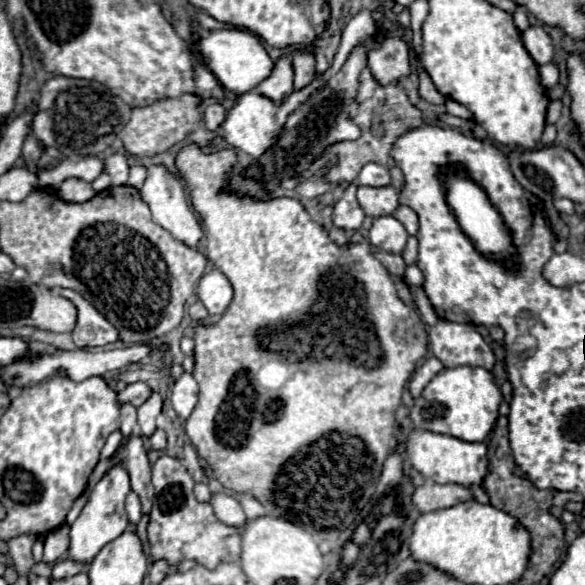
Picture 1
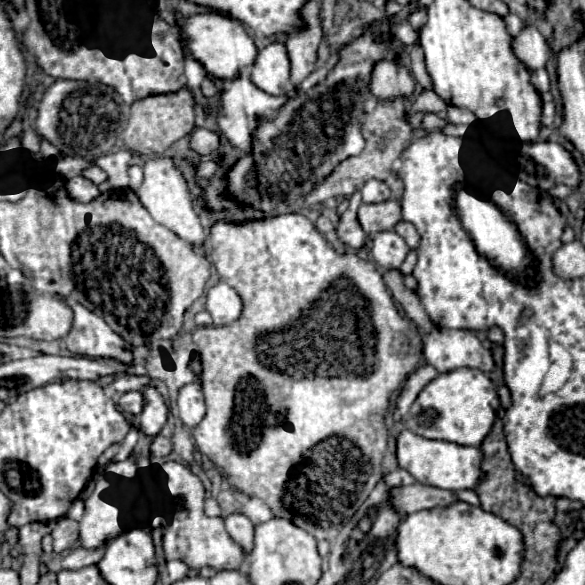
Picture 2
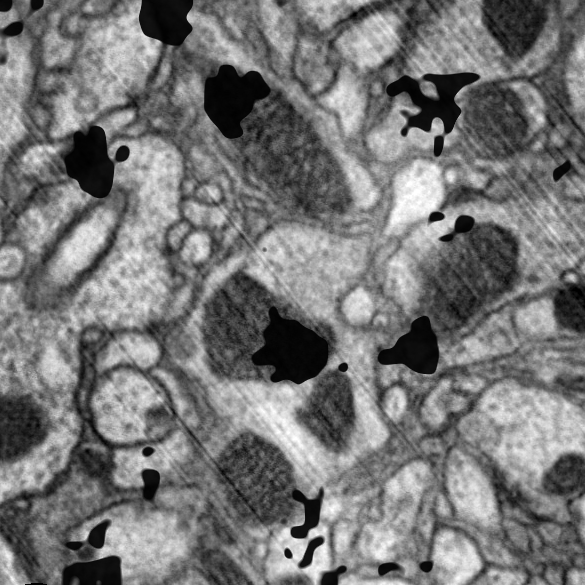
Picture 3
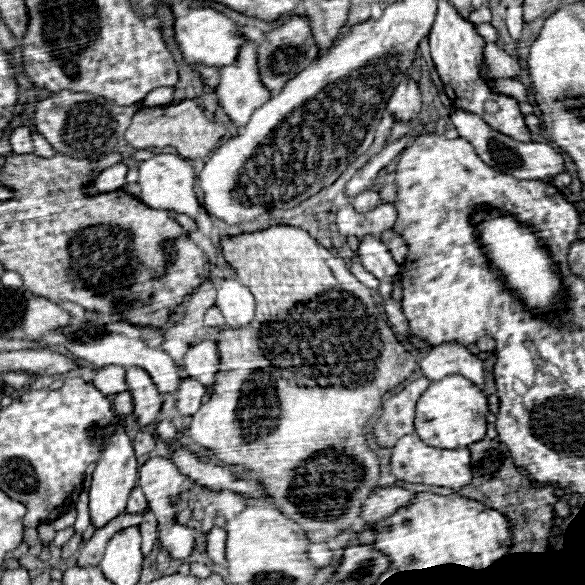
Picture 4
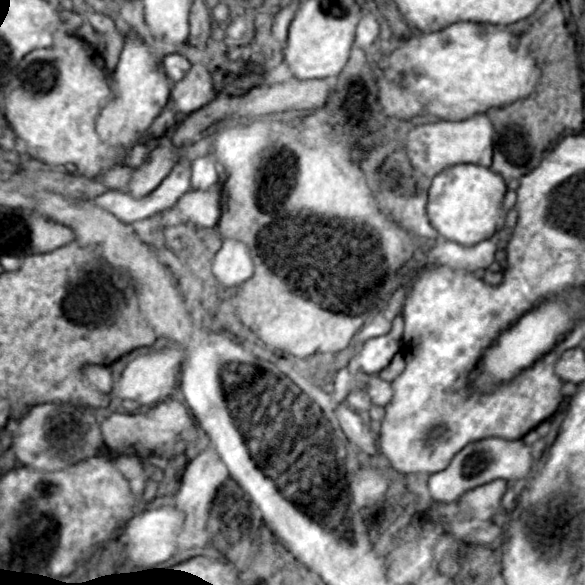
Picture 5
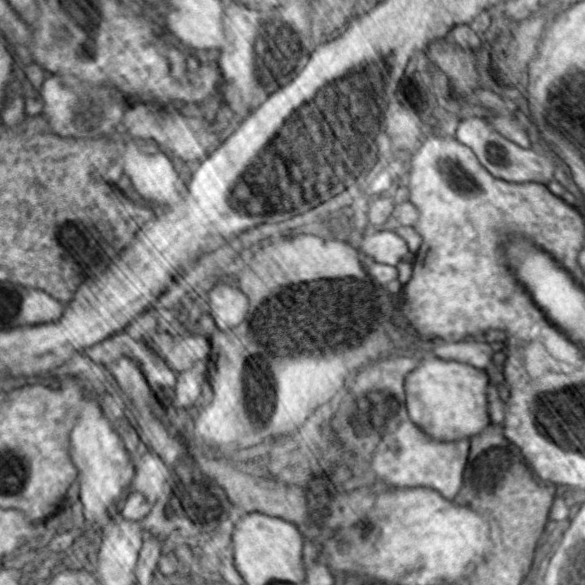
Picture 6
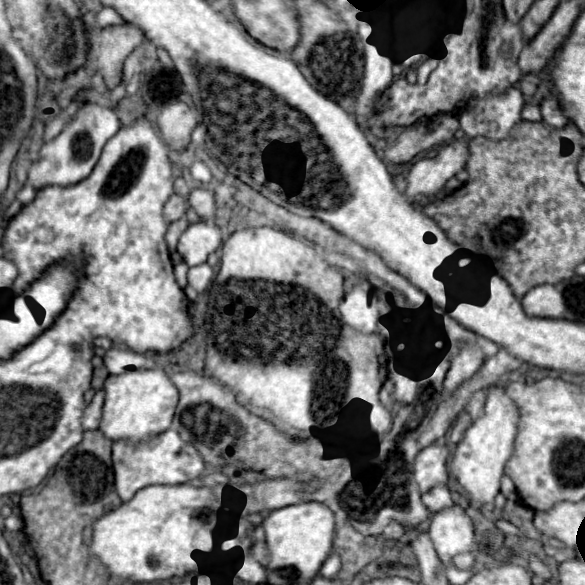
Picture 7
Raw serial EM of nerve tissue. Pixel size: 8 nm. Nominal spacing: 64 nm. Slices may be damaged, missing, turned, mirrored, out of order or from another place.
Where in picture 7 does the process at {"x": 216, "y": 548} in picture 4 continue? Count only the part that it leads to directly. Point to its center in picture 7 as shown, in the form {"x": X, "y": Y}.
{"x": 330, "y": 566}

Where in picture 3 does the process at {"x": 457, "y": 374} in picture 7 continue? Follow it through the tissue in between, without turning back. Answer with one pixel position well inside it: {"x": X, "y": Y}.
{"x": 432, "y": 412}

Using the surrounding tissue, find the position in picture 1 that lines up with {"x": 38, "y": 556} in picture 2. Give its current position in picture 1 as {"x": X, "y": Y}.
{"x": 31, "y": 564}

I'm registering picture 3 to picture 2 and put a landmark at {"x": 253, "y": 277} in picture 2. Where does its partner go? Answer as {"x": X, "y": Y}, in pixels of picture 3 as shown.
{"x": 331, "y": 277}

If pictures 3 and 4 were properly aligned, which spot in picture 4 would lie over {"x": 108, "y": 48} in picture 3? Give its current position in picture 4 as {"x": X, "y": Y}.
{"x": 471, "y": 53}

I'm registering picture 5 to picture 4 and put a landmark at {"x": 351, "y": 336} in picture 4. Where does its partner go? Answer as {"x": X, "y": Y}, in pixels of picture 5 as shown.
{"x": 354, "y": 271}

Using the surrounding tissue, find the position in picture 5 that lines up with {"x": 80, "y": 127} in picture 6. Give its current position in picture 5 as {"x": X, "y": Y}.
{"x": 62, "y": 416}

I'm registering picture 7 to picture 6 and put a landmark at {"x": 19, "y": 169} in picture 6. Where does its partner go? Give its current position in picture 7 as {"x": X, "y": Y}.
{"x": 551, "y": 170}

